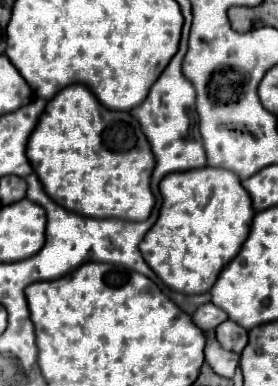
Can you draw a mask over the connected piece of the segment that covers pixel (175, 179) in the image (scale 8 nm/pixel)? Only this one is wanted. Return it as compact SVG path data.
M204 166L164 176L160 194L160 216L140 242L144 260L156 276L176 292L210 292L220 270L240 252L240 246L250 232L254 208L248 192L234 172Z

